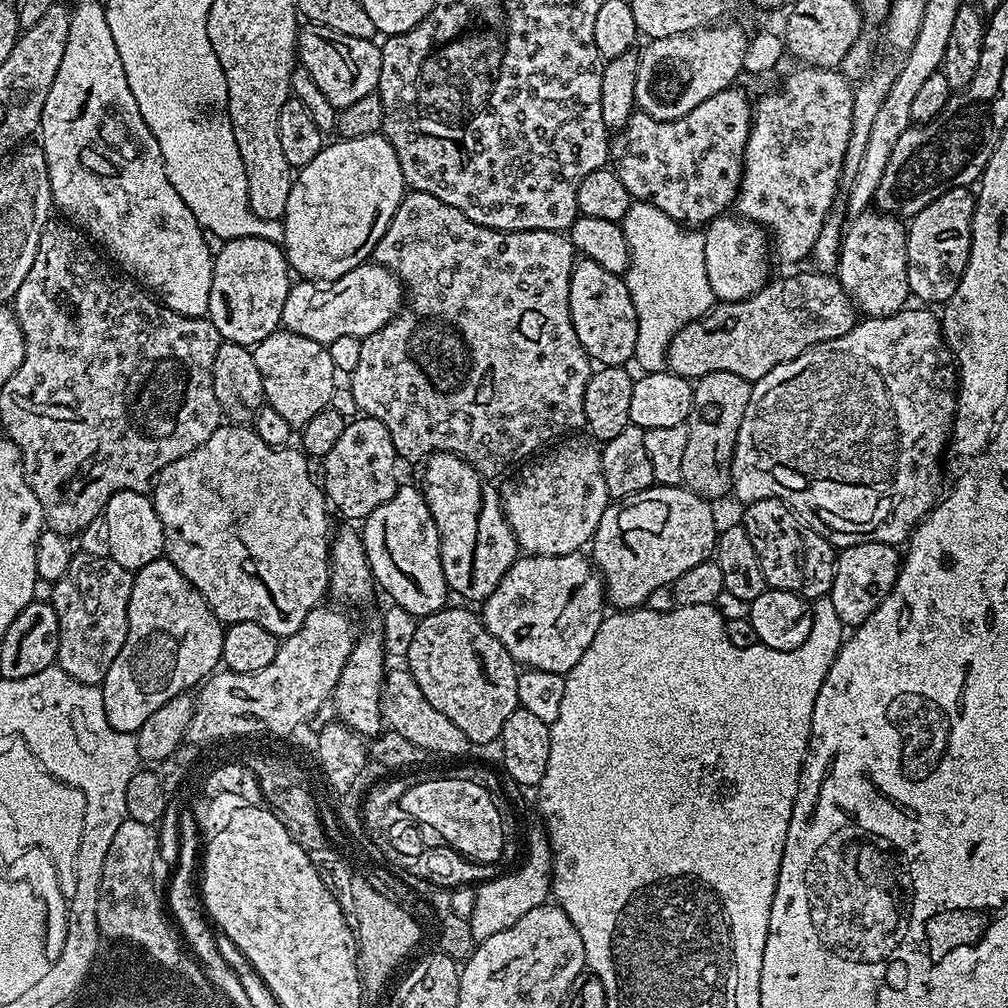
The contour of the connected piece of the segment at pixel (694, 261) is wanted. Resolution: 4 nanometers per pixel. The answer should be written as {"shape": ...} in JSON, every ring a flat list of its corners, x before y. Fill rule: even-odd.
{"shape":[[644,200,633,201,620,225,626,234,629,255,624,281,630,290,635,316,638,318,638,340,635,342,633,359,635,363,638,362,641,371,659,372,667,363,668,348,674,334,715,307,716,299,706,273,705,238,699,229,683,228,683,225,670,218,660,208]]}

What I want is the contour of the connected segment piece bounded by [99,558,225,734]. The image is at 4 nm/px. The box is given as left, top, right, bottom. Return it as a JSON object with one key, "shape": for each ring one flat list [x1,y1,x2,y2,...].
{"shape":[[166,558,150,562,150,566,142,566,132,577,126,642,118,658,110,662,110,670,106,670,104,683,99,685,102,706,106,710,106,722,110,722,116,732,136,734,154,710,207,680,221,667,224,658,224,630,225,625,220,623,214,610,210,610,206,598,202,598,196,587]]}

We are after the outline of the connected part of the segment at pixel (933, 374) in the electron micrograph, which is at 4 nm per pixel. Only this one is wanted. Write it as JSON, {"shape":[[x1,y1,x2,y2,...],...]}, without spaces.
{"shape":[[906,306,900,312,895,312,892,316,873,316,871,318,861,319,850,331,842,334,842,338,834,338,830,342,822,342,816,344,810,350,806,350,802,354,798,354,798,358,794,358,790,362,782,362,782,366,774,366,774,370,770,370,770,374,763,376,761,380,752,384,752,393,750,394,750,402,746,406,746,414,742,418,742,422,738,426,738,438,734,446,734,454,732,455,732,491,733,497,737,496,741,500,741,505,747,506,754,504,758,500,781,500,783,504,788,505,793,512,799,514,805,521,816,522,812,520,820,519,827,529,827,538,837,549,848,548,851,544,861,544,863,540,870,542,882,542,893,546,900,546,911,537,912,532,916,529,917,524,936,507,937,497,932,497,932,484,936,484,940,480,940,468,942,472,942,457,945,455,946,449,950,444,952,435,952,423,956,417,956,397,958,395,958,369,952,352,948,348,948,344,944,341,944,329,942,320,939,315,936,316,935,311,929,310,924,306,916,306,920,308,912,308]]}

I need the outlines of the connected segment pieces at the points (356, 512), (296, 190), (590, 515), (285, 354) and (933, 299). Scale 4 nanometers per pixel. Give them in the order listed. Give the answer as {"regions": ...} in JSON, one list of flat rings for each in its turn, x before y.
{"regions":[[[366,415,349,419,330,454,322,457,322,487,329,505,348,519,345,521,364,521,370,513,378,510,378,506,382,506,382,502,390,502,390,498,394,498,398,487,396,463,398,457,390,430,386,430,382,422]],[[366,134,362,138,336,138,336,141,325,143,325,146,319,154,314,157,308,165,299,169,295,173,292,189,290,190,290,202,286,202,286,210,282,217,284,226,284,238,282,247,284,249,284,257,288,260,288,267,297,277,310,280,313,282,331,282,342,278,342,274,346,274,350,270,354,270,359,264,369,263,373,250,378,246,378,242,382,238,382,234,386,234,386,226,390,226,390,218,394,218,394,214,398,210,398,206,404,201,406,195,406,185,404,183,404,175,398,166,398,154,394,154,394,146,390,146,390,142,383,134]],[[595,443,588,444,564,444,549,460,544,460,541,464,536,464,533,468,528,468,524,472,524,480,520,480,517,484,512,484,504,492,504,501,502,507,504,516,508,520,508,525,512,527,512,532,516,536,517,545,529,556,565,556,571,552,580,552,581,549,591,541,592,536,598,530,598,522,602,522,602,514,608,509,610,497,606,490,606,478,602,474,602,466,600,465,600,448]],[[277,330,270,333,262,342,258,342,253,348,254,363,262,373,262,386,267,407,278,410,286,422,290,422,293,429,299,430,304,427,314,414,318,414,332,403,332,395,338,387,338,373,334,362,330,362,330,354,325,345,314,342,310,338,302,338,302,334,294,334,287,330]],[[971,187,951,188,946,194,934,198,917,216,911,217,908,230,908,291,917,301,928,306,943,305,958,290,958,282,966,270,972,241,972,215,976,209,976,197]]]}

